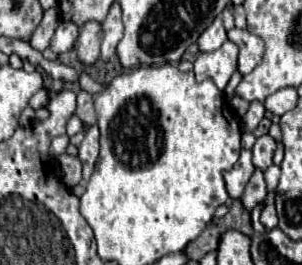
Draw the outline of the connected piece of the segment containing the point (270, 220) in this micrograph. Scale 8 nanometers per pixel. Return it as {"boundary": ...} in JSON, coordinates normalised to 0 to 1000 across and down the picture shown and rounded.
{"boundary":[[[891,725],[877,762],[871,762],[871,800],[864,800],[864,845],[877,868],[897,868],[917,853],[917,792],[911,792],[911,725]]]}

